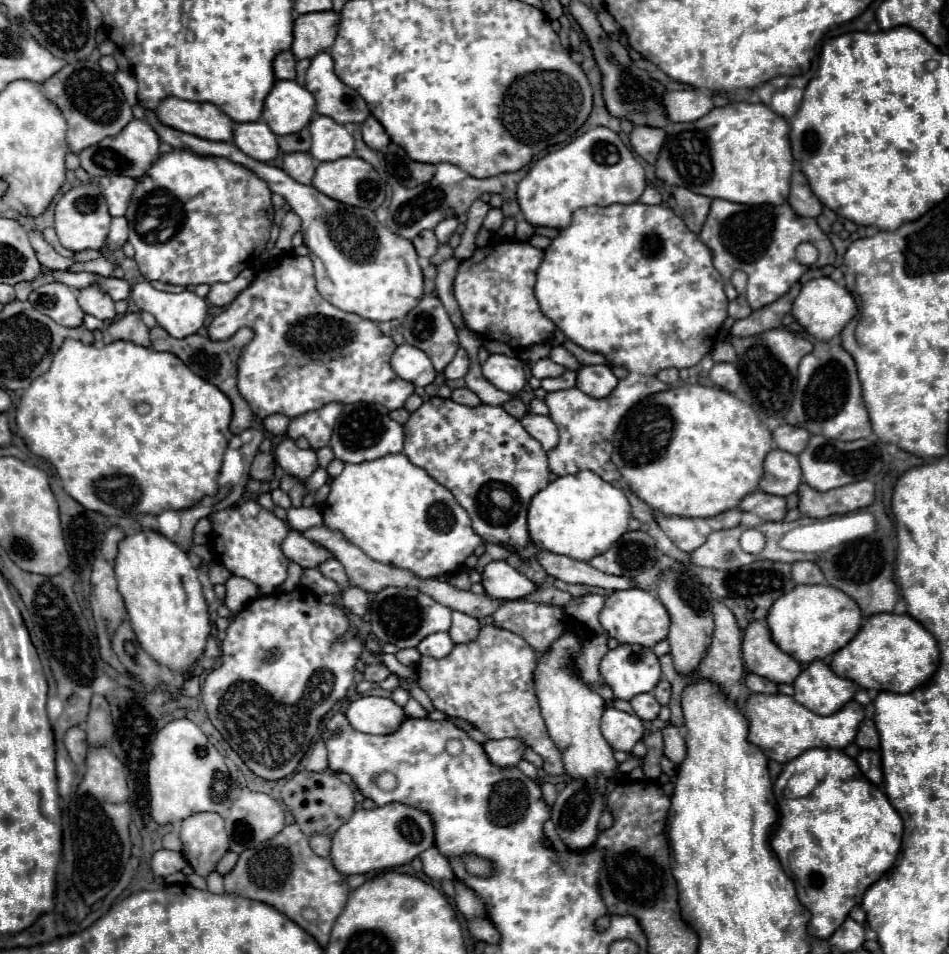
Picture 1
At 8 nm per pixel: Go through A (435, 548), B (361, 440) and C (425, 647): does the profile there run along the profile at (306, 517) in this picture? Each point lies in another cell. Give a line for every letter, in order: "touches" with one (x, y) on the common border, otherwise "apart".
A: touches (322, 515)
B: apart
C: apart

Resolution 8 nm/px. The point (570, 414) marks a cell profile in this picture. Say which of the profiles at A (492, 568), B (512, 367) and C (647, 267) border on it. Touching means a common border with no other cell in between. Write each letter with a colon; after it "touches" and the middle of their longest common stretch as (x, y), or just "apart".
A: apart
B: apart
C: touches (642, 373)

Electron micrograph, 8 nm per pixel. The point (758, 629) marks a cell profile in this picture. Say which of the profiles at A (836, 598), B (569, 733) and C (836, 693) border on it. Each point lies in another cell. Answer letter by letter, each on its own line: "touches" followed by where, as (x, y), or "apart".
A: touches (780, 647)
B: apart
C: touches (797, 675)

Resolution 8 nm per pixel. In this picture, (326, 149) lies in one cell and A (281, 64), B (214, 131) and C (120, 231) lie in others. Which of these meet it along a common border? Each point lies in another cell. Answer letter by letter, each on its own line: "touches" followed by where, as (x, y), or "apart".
A: apart
B: apart
C: apart

